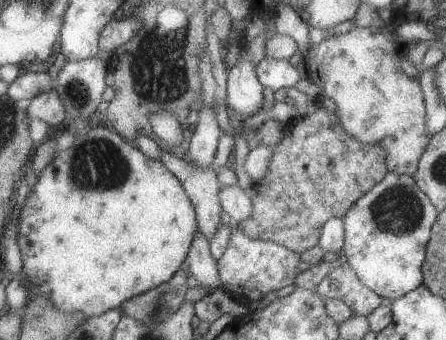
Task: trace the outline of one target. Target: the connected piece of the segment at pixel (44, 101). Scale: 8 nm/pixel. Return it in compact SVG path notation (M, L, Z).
M51 88L49 91L37 94L29 101L27 108L29 120L39 119L44 121L51 130L54 130L65 118L67 118L60 99Z

